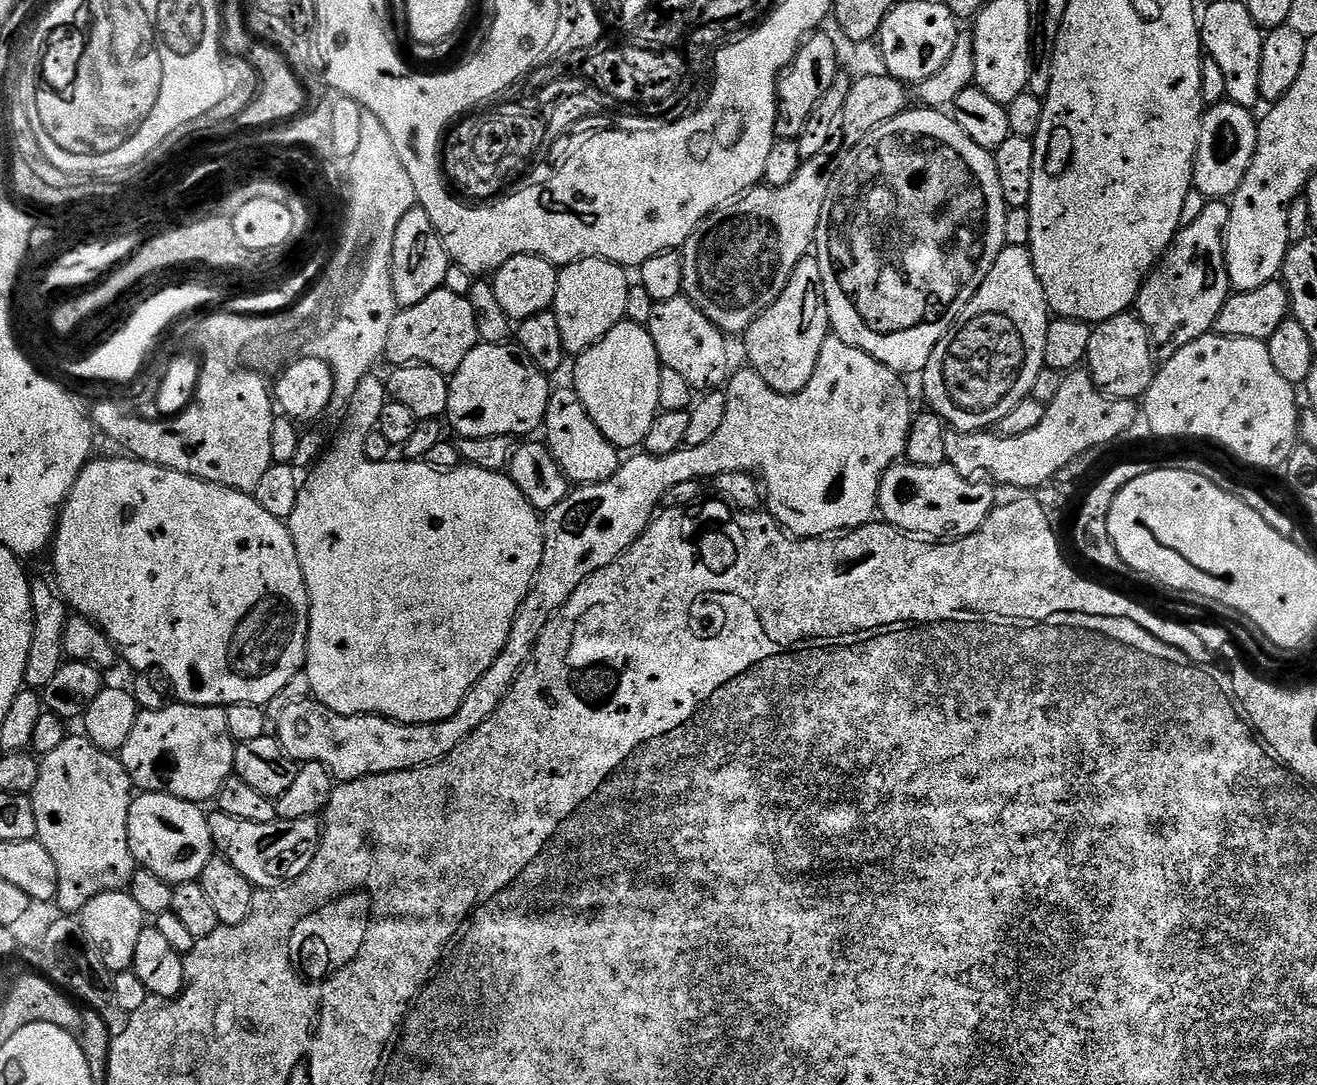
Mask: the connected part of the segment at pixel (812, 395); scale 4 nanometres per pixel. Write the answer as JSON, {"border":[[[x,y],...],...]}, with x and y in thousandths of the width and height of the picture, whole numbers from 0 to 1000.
{"border":[[[629,308],[627,315],[624,315],[618,345],[608,361],[589,361],[575,343],[570,341],[562,343],[560,347],[558,344],[551,355],[551,385],[548,385],[548,393],[542,399],[542,404],[539,404],[539,407],[533,407],[533,411],[526,413],[520,411],[505,420],[478,419],[480,421],[478,424],[476,421],[462,442],[458,442],[456,446],[435,449],[431,457],[412,476],[412,518],[404,543],[390,570],[383,601],[377,607],[375,614],[372,614],[372,618],[363,625],[344,660],[329,667],[301,667],[292,660],[257,658],[239,643],[226,645],[215,653],[212,657],[213,665],[208,667],[208,677],[214,691],[217,691],[217,695],[228,704],[241,702],[248,705],[258,721],[294,712],[308,712],[341,697],[352,682],[360,676],[360,673],[363,673],[363,669],[366,669],[366,665],[369,665],[369,662],[375,658],[375,654],[378,654],[389,635],[389,629],[399,614],[412,581],[431,555],[433,547],[436,547],[436,544],[439,544],[439,540],[442,540],[448,529],[463,522],[463,518],[469,515],[492,488],[505,455],[515,448],[515,444],[532,442],[535,439],[543,441],[555,435],[570,435],[576,440],[582,451],[582,471],[586,473],[596,490],[604,496],[629,496],[663,482],[667,472],[665,456],[668,445],[673,433],[686,420],[692,392],[694,375],[686,350],[684,344],[676,341],[670,334],[661,330],[661,326],[639,315],[639,312],[634,308]]]}

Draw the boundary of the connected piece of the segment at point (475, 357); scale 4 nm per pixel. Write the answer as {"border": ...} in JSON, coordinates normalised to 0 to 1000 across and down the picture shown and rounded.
{"border":[[[362,316],[361,321],[351,330],[351,337],[342,344],[339,390],[343,390],[347,403],[403,403],[401,402],[403,398],[411,397],[415,374],[421,360],[416,350],[417,344],[412,342],[391,316]]]}

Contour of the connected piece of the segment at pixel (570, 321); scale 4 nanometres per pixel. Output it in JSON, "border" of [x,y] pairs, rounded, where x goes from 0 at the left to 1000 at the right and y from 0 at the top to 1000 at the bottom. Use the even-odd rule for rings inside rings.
{"border":[[[453,236],[427,244],[424,248],[421,287],[424,293],[424,304],[427,304],[429,325],[444,324],[475,294],[475,275],[478,265],[477,254],[478,252],[471,244],[456,240]]]}

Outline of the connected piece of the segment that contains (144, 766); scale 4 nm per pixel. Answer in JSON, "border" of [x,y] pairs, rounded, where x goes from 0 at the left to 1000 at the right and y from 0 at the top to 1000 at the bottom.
{"border":[[[128,647],[120,654],[106,657],[90,696],[106,730],[125,730],[155,743],[157,737],[163,738],[169,724],[178,713],[179,687],[175,676],[172,652]]]}

